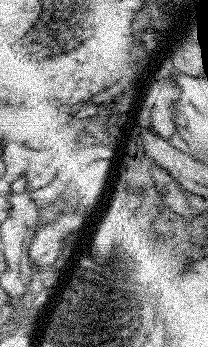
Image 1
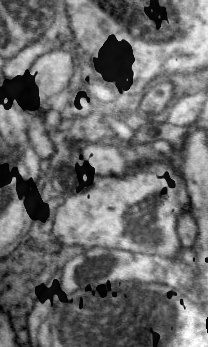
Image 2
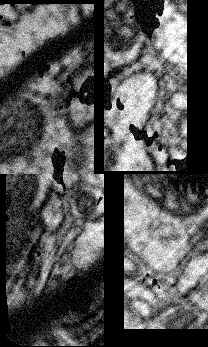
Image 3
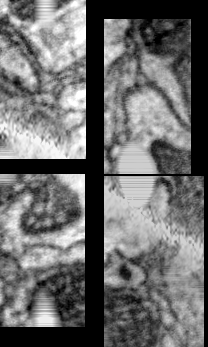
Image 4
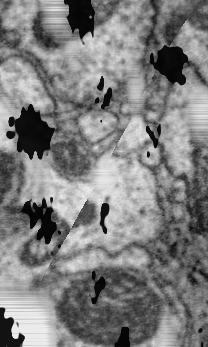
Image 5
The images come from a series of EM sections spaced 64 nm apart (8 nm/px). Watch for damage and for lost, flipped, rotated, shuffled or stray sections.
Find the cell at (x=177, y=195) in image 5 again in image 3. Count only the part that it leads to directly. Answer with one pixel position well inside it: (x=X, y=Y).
(x=51, y=215)

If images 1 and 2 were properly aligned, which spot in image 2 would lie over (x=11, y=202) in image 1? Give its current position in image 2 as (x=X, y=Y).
(x=207, y=174)

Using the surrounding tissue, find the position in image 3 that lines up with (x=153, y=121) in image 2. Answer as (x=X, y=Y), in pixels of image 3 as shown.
(x=190, y=307)

